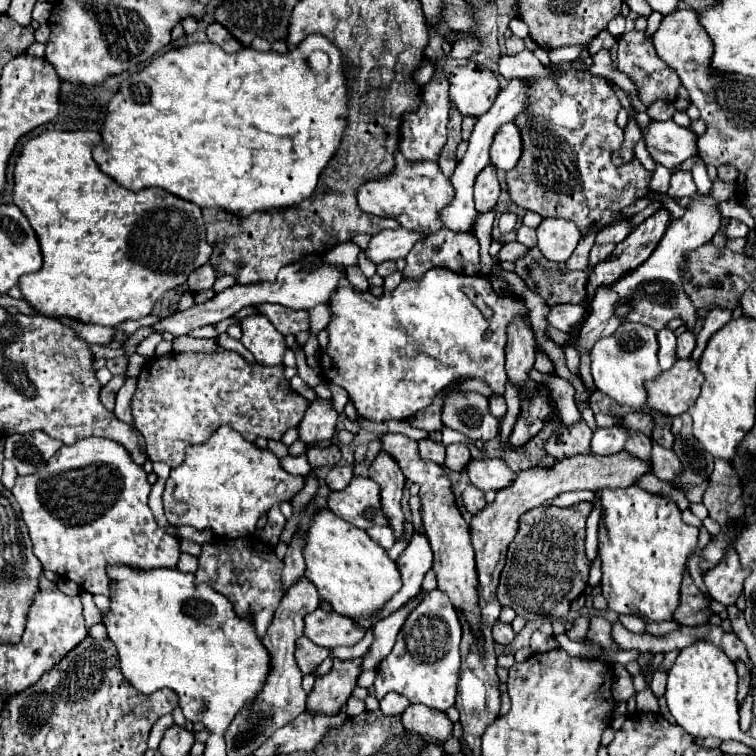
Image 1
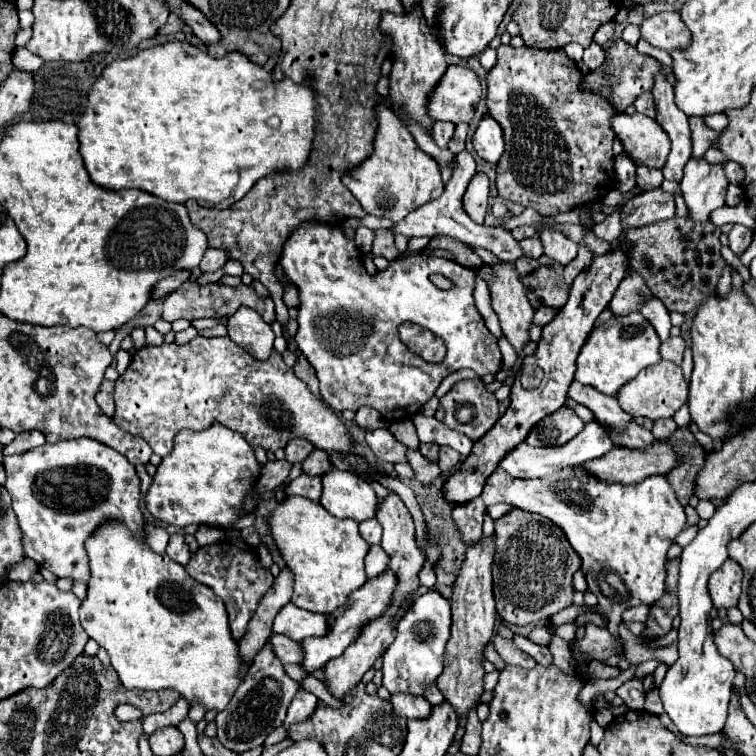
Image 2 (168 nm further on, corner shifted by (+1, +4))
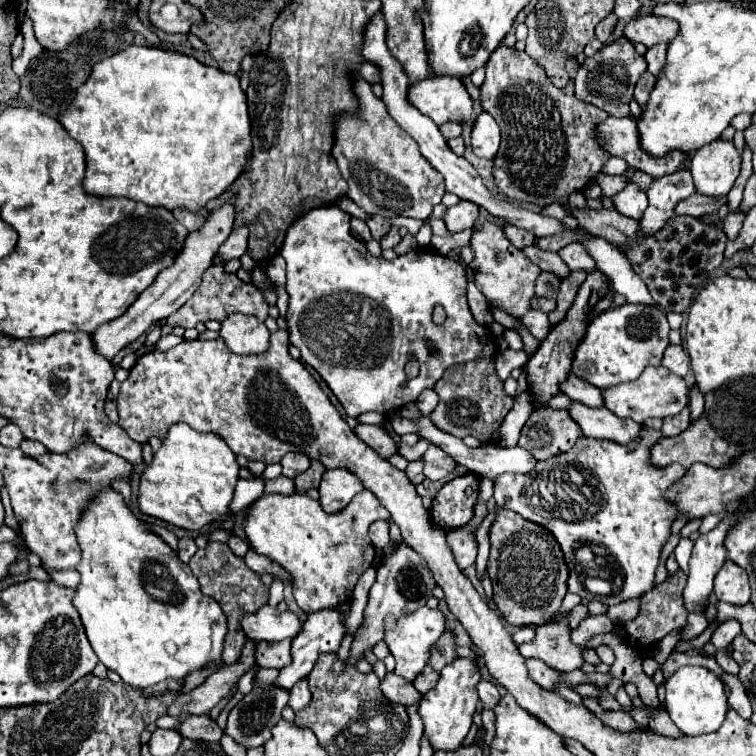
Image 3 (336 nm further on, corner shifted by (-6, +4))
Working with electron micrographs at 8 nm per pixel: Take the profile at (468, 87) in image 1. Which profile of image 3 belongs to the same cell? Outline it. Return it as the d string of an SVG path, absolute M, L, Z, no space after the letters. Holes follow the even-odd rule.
M429 76L407 88L407 100L437 126L445 122L463 122L473 114L473 102L459 78Z

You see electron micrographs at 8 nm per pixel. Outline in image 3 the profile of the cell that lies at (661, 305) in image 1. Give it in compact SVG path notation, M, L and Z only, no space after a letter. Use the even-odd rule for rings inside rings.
M713 140L691 156L695 188L705 196L725 196L739 176L739 168L741 154L737 152L733 140Z

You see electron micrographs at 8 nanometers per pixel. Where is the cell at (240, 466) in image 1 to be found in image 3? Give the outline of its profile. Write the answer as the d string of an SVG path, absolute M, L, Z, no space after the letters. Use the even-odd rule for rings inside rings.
M171 424L161 448L153 452L151 464L145 464L139 476L137 506L147 516L197 532L205 524L227 516L237 480L239 464L235 454L219 436L195 432L187 424Z

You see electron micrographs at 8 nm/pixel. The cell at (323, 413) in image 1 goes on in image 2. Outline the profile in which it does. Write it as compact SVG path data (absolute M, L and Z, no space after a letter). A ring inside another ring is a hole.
M296 438L296 440L290 440L286 444L286 460L290 464L296 464L296 462L302 462L310 452L312 452L312 442L306 442L304 438Z

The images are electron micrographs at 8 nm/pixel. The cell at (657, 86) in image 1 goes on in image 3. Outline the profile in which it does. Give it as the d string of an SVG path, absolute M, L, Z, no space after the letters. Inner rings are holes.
M619 38L611 44L605 44L597 54L585 58L585 62L579 66L575 78L575 98L605 110L609 116L619 118L629 116L629 102L633 98L633 88L645 70L647 70L645 58L635 52L629 40Z

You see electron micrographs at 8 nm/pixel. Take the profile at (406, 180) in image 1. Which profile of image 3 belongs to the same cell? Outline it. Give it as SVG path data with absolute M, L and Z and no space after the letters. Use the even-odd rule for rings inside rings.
M355 72L355 96L359 96L359 116L339 116L335 124L335 148L331 150L337 160L341 176L347 180L347 198L351 198L367 214L385 218L407 216L427 220L435 204L445 194L441 172L419 152L415 140L389 116L381 98L371 92L371 84Z

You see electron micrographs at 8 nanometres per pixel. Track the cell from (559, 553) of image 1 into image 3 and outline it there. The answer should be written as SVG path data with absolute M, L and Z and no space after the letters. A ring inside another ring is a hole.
M497 510L491 530L489 530L489 542L491 542L489 578L493 582L493 598L495 598L497 610L503 614L503 618L511 626L525 626L525 624L541 626L541 624L545 624L551 616L557 614L557 610L563 602L563 596L567 594L569 572L567 572L563 552L561 552L557 540L545 528L537 526L535 522L529 522L511 510Z

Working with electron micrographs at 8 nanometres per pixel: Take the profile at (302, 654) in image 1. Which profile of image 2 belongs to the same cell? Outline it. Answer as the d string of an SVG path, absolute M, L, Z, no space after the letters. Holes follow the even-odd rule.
M272 636L272 646L276 656L284 664L300 664L300 644L294 640L288 640L288 636Z

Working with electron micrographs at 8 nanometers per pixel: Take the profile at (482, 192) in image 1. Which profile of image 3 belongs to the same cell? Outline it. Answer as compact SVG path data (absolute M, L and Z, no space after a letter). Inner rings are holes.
M461 200L459 204L447 208L447 216L443 220L449 232L461 232L461 230L473 228L477 222L477 216L479 216L479 206Z

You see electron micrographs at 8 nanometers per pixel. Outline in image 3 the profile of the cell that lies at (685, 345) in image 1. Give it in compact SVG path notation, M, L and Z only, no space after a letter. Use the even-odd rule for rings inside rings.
M669 346L665 350L665 356L663 356L663 366L671 372L675 372L677 376L685 378L687 372L689 372L689 356L687 352L683 350L683 346Z

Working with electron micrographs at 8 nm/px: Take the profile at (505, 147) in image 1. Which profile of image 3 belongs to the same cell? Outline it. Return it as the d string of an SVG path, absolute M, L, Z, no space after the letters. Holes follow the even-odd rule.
M481 112L471 130L471 148L475 156L493 160L495 152L499 150L499 142L501 142L501 132L497 122L493 120L491 114Z

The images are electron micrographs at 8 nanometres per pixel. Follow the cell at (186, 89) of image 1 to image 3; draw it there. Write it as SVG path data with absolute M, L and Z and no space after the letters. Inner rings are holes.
M129 46L113 54L111 58L105 58L99 64L95 64L83 88L75 92L73 104L69 104L67 110L61 116L57 116L57 120L59 124L63 124L69 136L75 138L85 150L85 164L87 164L85 178L83 178L85 192L91 192L91 196L101 196L101 198L129 198L135 202L143 202L147 206L163 206L167 210L173 210L173 208L185 208L189 212L203 210L209 200L217 198L223 190L227 190L237 180L237 176L243 172L247 158L251 154L251 120L247 114L247 100L245 100L245 92L239 86L239 78L219 68L209 68L197 62L193 56L185 56L185 54L177 54L161 48Z

